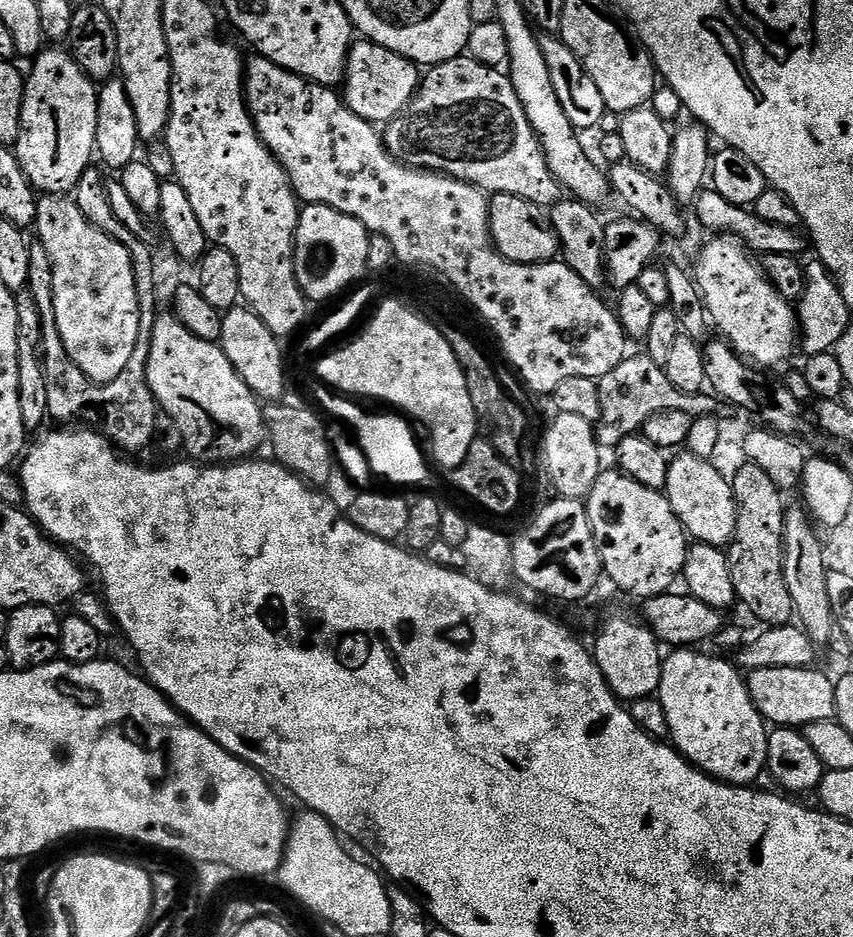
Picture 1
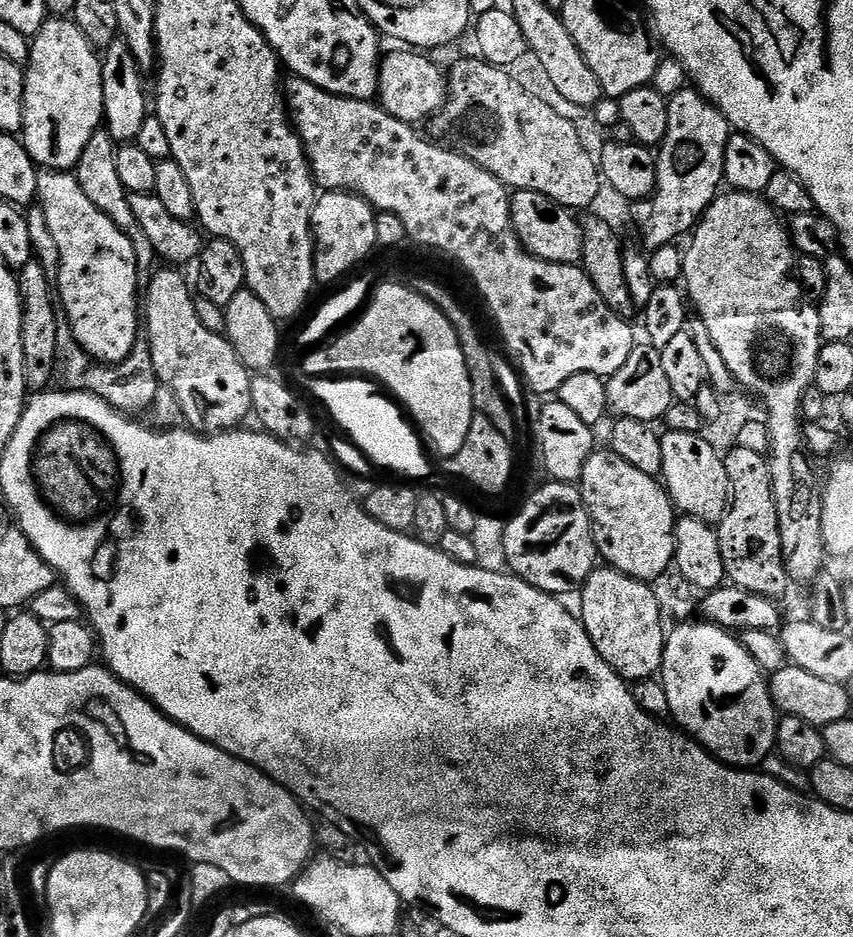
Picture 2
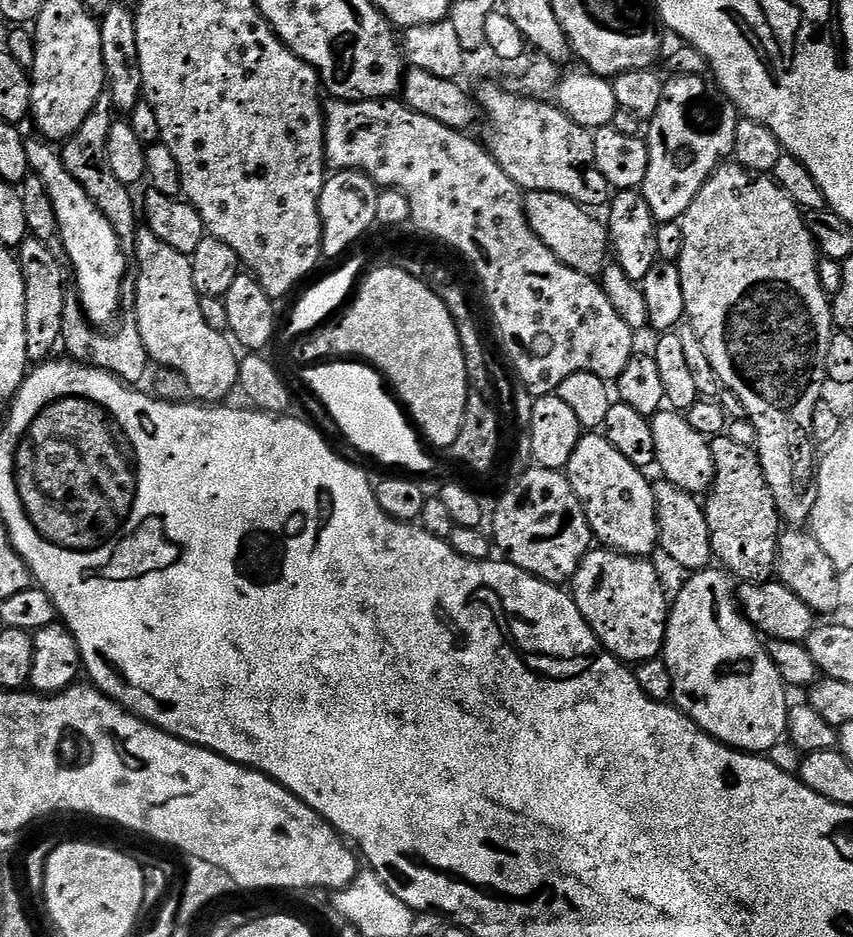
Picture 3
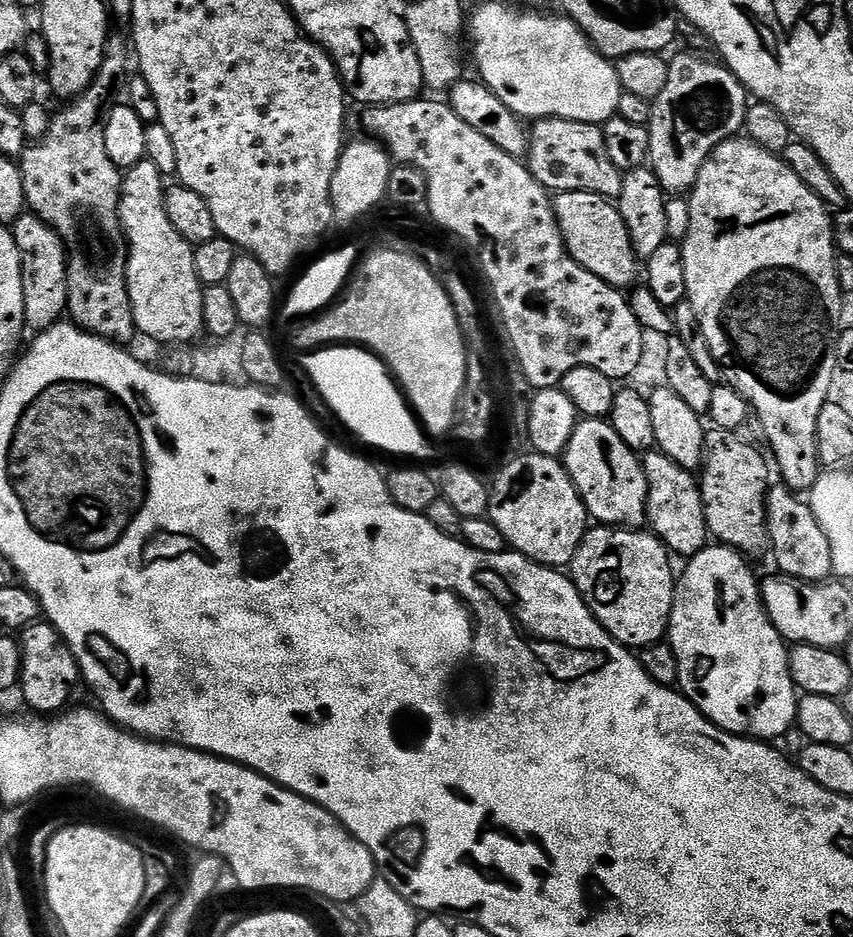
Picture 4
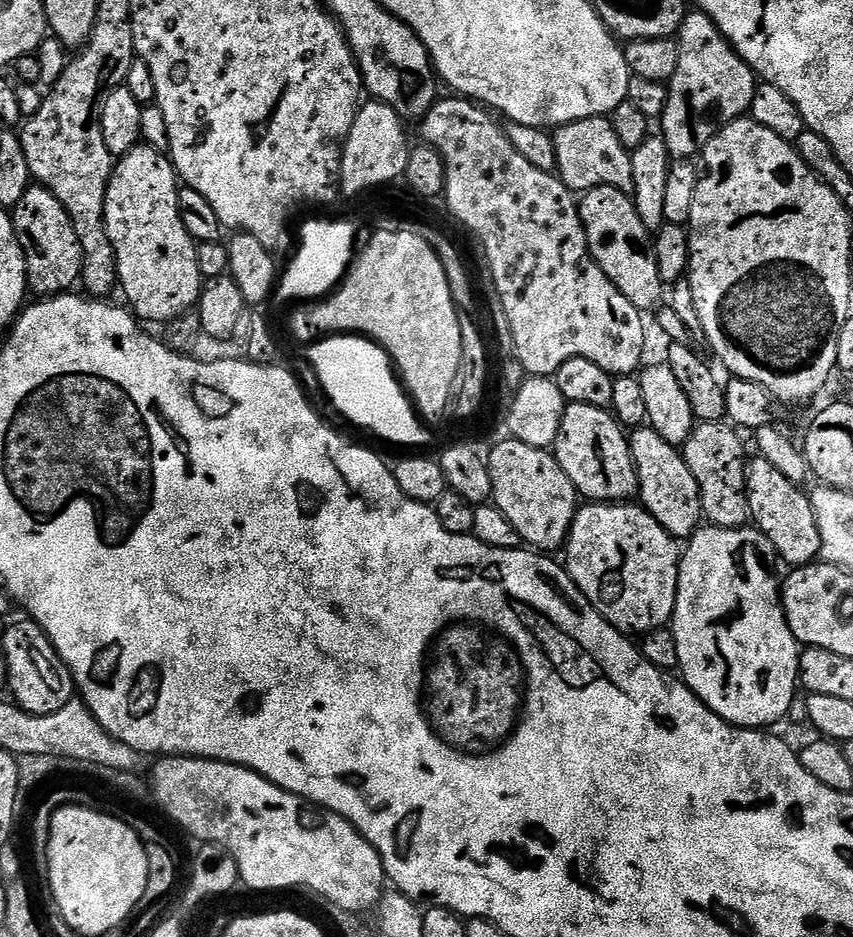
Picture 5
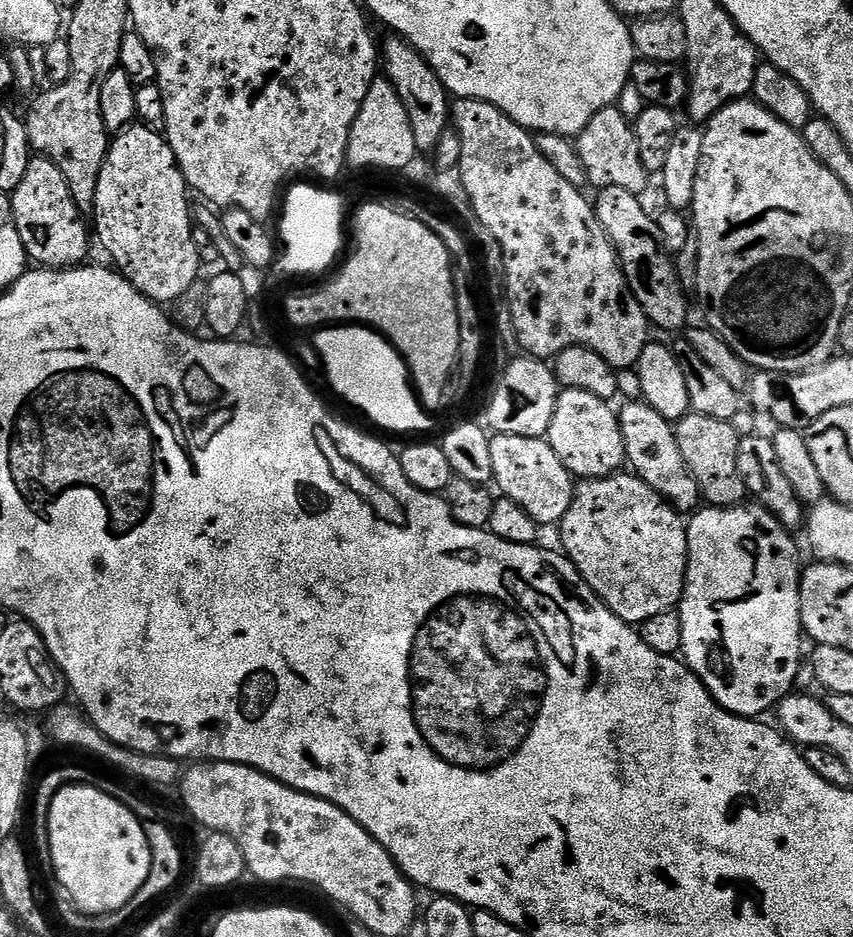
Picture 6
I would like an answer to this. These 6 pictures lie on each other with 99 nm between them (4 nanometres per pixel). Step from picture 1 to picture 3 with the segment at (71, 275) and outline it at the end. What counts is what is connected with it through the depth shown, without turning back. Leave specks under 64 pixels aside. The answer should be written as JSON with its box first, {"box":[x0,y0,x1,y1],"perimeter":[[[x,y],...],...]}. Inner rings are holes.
{"box":[25,134,129,326],"perimeter":[[[39,134],[33,137],[33,140],[25,139],[26,158],[29,159],[31,171],[44,183],[44,189],[54,206],[62,252],[66,260],[68,255],[71,275],[72,272],[76,275],[74,290],[80,296],[80,309],[93,326],[108,326],[104,324],[110,323],[112,319],[115,321],[121,315],[123,284],[129,275],[129,253],[127,256],[120,245],[122,236],[117,225],[101,212],[101,207],[92,201],[88,191],[74,178],[74,174],[66,170],[64,157],[57,145]]]}

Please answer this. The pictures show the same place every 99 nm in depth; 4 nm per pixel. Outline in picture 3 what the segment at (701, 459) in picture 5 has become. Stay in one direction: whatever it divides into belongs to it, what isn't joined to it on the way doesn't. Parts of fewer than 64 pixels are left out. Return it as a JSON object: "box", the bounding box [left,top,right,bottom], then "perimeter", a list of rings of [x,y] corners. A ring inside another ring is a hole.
{"box":[704,434,782,581],"perimeter":[[[728,434],[715,437],[711,445],[716,478],[704,513],[712,531],[712,555],[737,581],[771,581],[780,555],[782,521],[774,494],[770,494],[770,482],[762,474],[762,462],[755,447],[736,442]]]}

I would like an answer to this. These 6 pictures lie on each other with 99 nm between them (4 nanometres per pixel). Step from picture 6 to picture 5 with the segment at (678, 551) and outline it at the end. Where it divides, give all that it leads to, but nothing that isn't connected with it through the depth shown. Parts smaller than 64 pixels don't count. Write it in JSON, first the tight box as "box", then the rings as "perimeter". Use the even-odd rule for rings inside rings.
{"box":[566,502,682,634],"perimeter":[[[588,502],[583,506],[577,507],[576,516],[572,520],[572,529],[568,532],[566,549],[568,548],[568,564],[566,571],[568,577],[578,586],[580,593],[590,601],[596,613],[606,622],[614,625],[619,632],[625,634],[643,634],[655,628],[665,627],[671,621],[672,611],[676,605],[676,591],[678,590],[678,574],[680,573],[680,557],[682,555],[681,545],[677,537],[671,536],[653,518],[648,511],[636,502]]]}

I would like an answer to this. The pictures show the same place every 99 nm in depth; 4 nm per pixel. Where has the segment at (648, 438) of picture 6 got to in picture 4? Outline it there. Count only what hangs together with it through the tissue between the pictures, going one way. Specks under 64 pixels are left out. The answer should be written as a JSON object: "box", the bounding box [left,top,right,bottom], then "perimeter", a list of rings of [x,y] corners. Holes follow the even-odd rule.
{"box":[642,450,710,558],"perimeter":[[[659,450],[643,453],[642,463],[648,483],[647,527],[652,535],[662,541],[669,553],[683,558],[697,556],[710,544],[706,510],[697,477],[689,469],[678,466],[678,462],[666,458],[666,454]]]}

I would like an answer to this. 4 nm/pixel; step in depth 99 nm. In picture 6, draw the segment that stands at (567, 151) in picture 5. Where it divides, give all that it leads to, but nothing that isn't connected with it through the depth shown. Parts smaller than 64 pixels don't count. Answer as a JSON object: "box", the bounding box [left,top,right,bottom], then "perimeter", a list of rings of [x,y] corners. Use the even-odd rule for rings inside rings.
{"box":[575,107,650,194],"perimeter":[[[619,107],[604,108],[587,126],[580,131],[579,136],[575,137],[576,153],[580,155],[582,166],[588,172],[588,179],[597,189],[617,188],[637,194],[644,194],[648,188],[650,173],[642,162],[642,154],[638,150],[638,137],[636,137],[635,127],[621,114]]]}

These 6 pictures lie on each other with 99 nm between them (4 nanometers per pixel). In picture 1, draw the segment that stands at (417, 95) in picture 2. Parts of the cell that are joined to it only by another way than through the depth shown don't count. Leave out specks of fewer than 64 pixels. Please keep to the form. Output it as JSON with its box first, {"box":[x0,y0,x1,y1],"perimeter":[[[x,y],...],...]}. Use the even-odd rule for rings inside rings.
{"box":[342,38,421,126],"perimeter":[[[360,38],[348,51],[348,65],[344,71],[342,95],[344,101],[350,106],[350,110],[354,110],[354,114],[358,114],[360,118],[374,125],[384,126],[408,107],[408,103],[416,95],[416,89],[421,83],[421,69],[411,60],[378,46],[372,40]]]}

